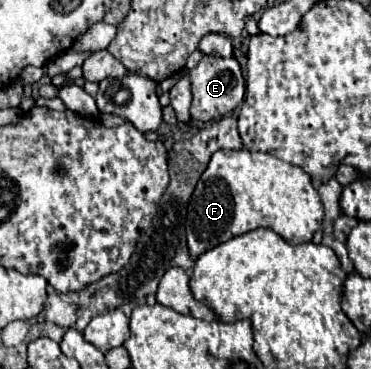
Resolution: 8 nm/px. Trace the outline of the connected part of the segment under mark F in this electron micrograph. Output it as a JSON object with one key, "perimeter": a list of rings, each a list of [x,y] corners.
{"perimeter":[[[220,149],[212,155],[188,205],[186,239],[190,259],[196,261],[216,245],[258,227],[276,231],[290,245],[308,243],[322,227],[322,219],[324,207],[318,191],[298,165],[286,163],[268,153]]]}

